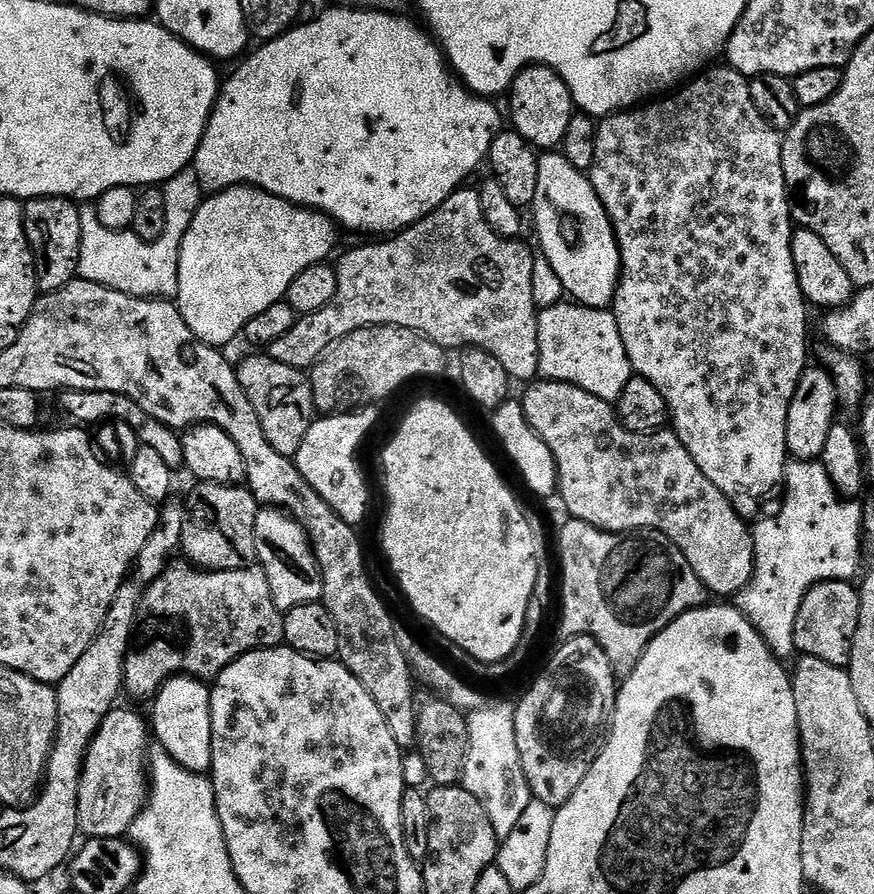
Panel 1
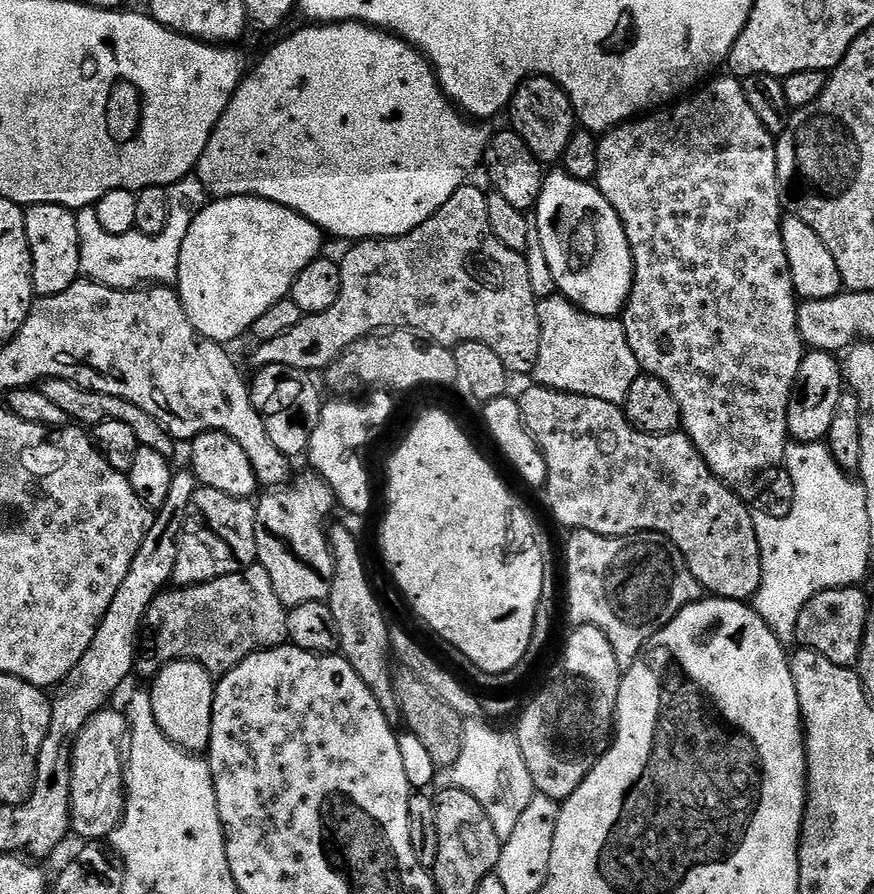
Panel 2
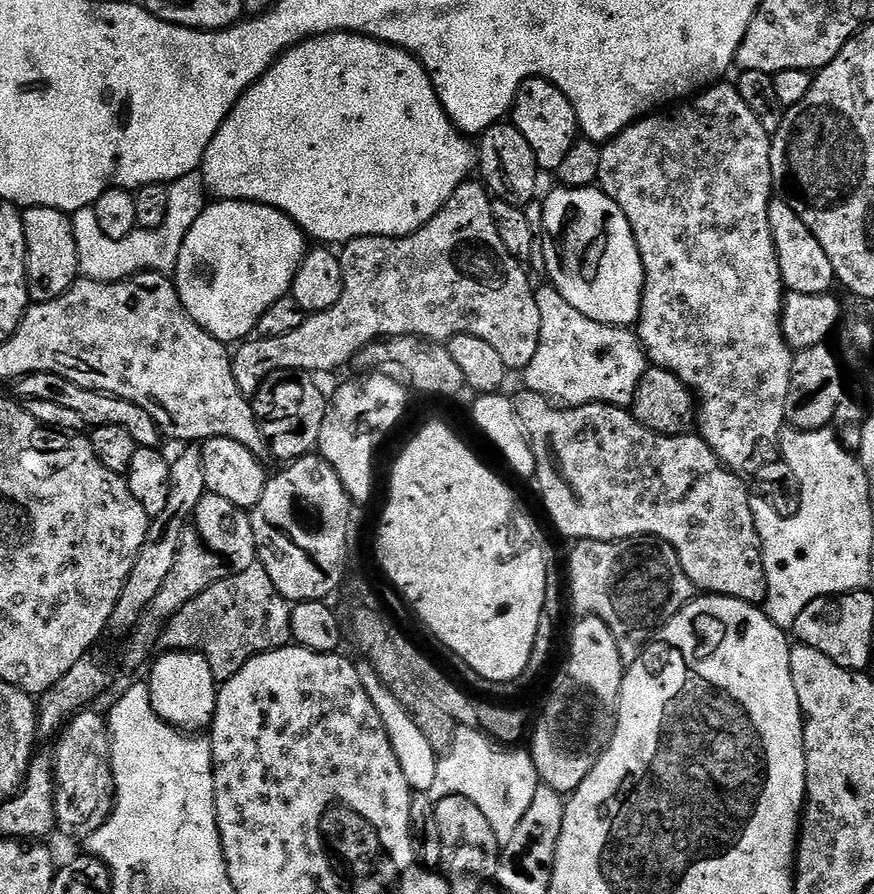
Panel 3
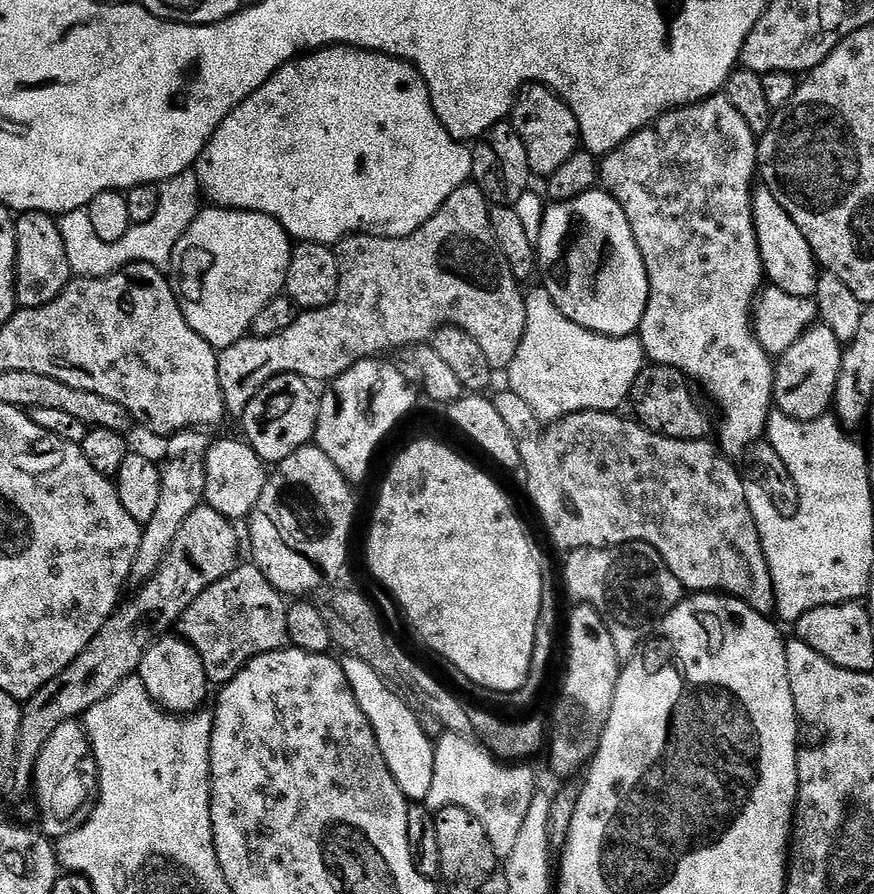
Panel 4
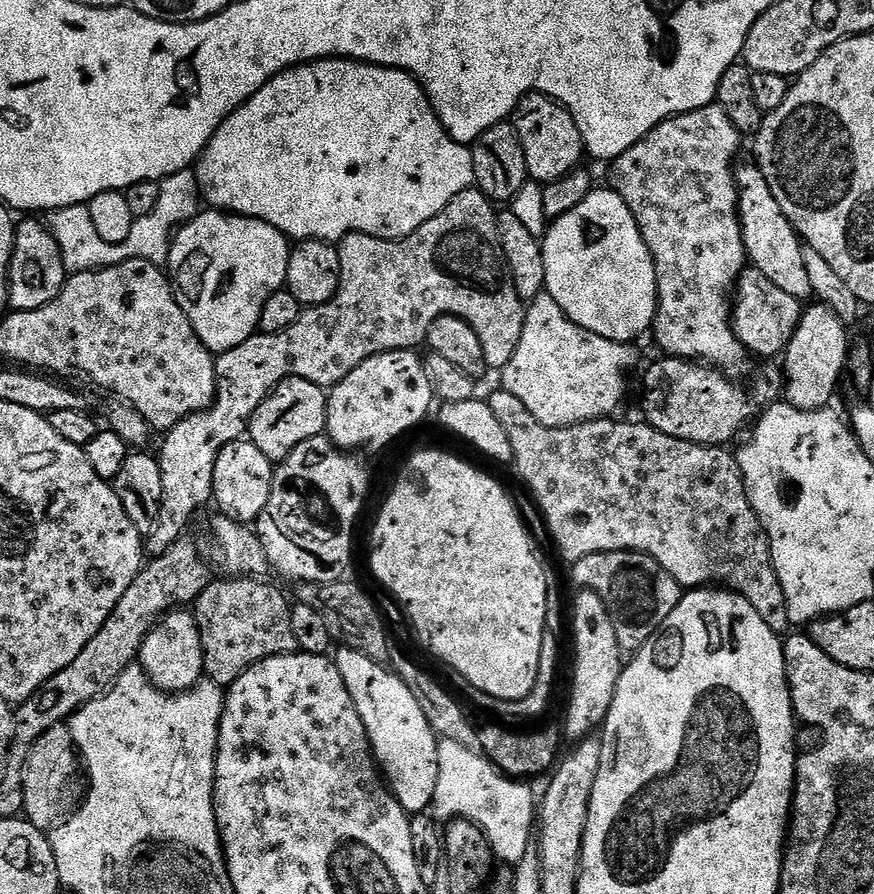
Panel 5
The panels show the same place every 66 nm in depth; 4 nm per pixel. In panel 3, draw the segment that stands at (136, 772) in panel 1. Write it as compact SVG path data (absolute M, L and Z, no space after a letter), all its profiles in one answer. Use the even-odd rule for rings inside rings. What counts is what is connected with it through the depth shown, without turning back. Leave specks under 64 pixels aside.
M96 710L76 713L59 733L54 747L56 778L56 826L59 835L87 838L108 820L112 812L114 789L112 764L108 761L108 725Z

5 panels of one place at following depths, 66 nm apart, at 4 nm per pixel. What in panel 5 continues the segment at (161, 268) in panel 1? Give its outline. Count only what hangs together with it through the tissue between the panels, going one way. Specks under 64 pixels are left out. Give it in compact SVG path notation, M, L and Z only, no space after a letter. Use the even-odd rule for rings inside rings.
M192 170L170 174L165 180L159 181L159 185L158 206L154 206L148 216L136 218L126 242L102 242L102 238L98 238L98 230L94 230L94 221L90 218L87 204L66 206L59 208L57 212L47 213L46 223L54 234L54 242L58 242L58 250L62 250L65 273L93 272L95 268L109 268L127 260L148 260L152 264L167 265L172 237L176 235L180 225L193 220L201 211L202 197L196 173Z

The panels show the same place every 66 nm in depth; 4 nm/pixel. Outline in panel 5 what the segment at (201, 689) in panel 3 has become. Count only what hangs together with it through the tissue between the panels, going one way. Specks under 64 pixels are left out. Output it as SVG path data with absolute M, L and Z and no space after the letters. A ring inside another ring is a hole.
M188 610L169 612L146 634L138 663L147 672L150 682L163 692L185 692L200 683L204 676L204 651L195 615Z

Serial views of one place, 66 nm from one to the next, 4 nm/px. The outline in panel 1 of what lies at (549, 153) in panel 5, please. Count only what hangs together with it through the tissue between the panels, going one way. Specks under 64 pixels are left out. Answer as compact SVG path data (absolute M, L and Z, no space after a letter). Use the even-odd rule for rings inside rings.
M541 64L523 68L514 78L507 100L512 107L511 127L526 138L528 144L537 150L556 150L563 145L566 126L570 126L570 118L574 115L574 105L570 90L558 73Z

